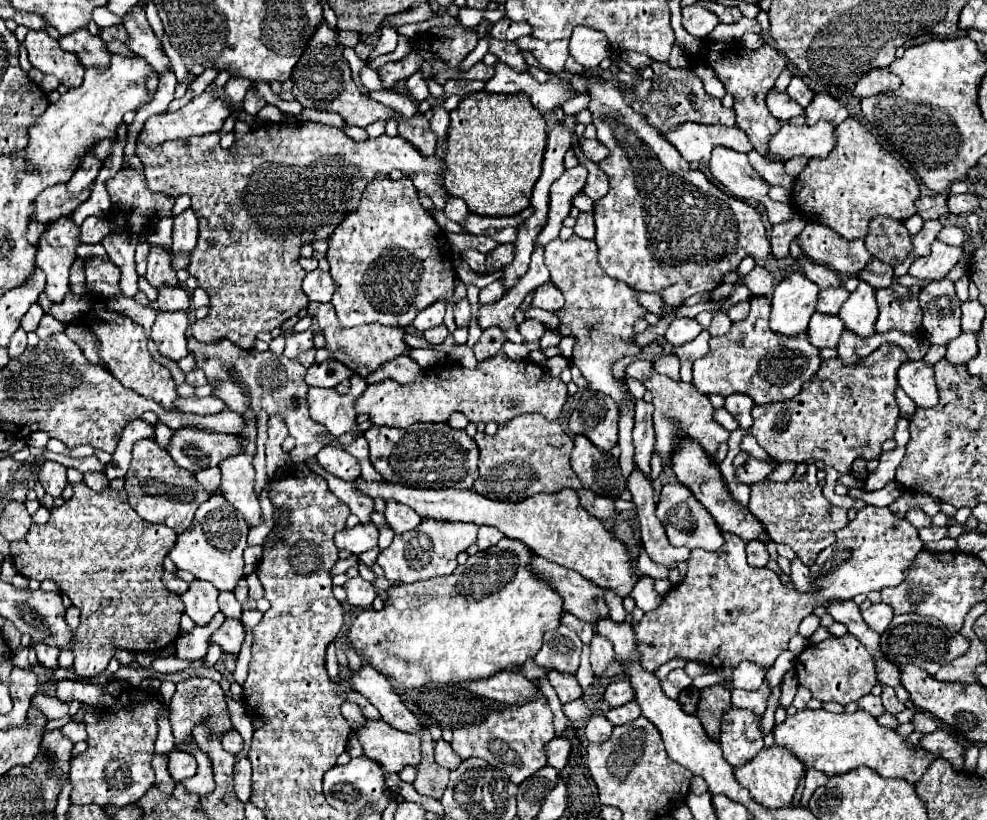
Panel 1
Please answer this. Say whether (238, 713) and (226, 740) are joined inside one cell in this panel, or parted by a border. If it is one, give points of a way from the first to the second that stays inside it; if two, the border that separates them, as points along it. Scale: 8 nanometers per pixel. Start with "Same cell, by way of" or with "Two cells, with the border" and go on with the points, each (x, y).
Two cells, with the border (234, 729), (236, 729), (236, 731), (239, 731), (240, 735), (243, 737), (244, 740), (243, 751), (241, 751), (241, 753), (238, 753), (235, 756)

